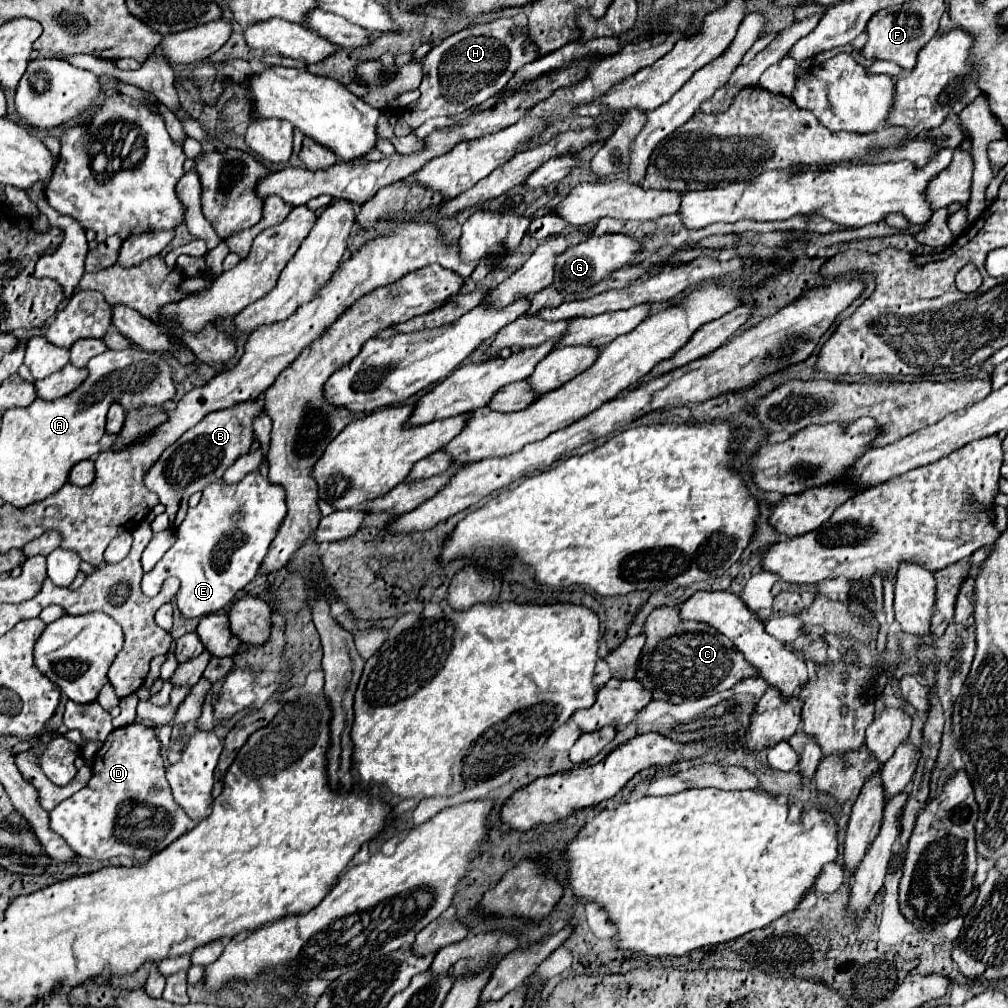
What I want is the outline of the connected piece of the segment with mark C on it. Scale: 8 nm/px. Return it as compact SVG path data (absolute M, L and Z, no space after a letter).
M675 606L653 610L645 622L645 636L647 642L637 664L635 680L639 680L643 688L653 694L653 700L669 700L679 704L701 696L711 696L721 690L729 690L739 680L755 674L755 668L745 662L743 654L737 652L729 638L707 624L681 620L679 608Z

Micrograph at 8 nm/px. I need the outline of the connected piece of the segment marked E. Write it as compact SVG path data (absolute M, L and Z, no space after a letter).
M257 472L247 474L241 482L233 486L223 486L221 482L207 486L203 490L201 502L195 508L189 508L185 520L177 528L177 542L165 552L165 556L151 571L143 575L142 592L148 597L154 597L154 592L157 593L162 586L162 574L165 574L165 578L175 576L181 582L176 595L176 605L182 616L195 618L221 610L235 598L239 590L243 590L257 576L261 562L269 550L269 544L275 538L275 532L285 514L287 514L285 492L281 490L281 486L271 484L267 478L263 478Z

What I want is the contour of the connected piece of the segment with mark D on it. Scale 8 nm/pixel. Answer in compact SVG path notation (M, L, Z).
M129 724L117 728L109 734L101 750L95 754L91 764L93 778L89 784L75 792L71 798L63 800L53 812L49 812L49 826L71 846L77 856L93 860L109 860L113 856L131 856L137 862L147 860L159 850L167 848L181 834L189 832L195 822L185 814L185 810L175 802L171 788L163 770L161 742L157 740L155 728L145 728L141 724Z

